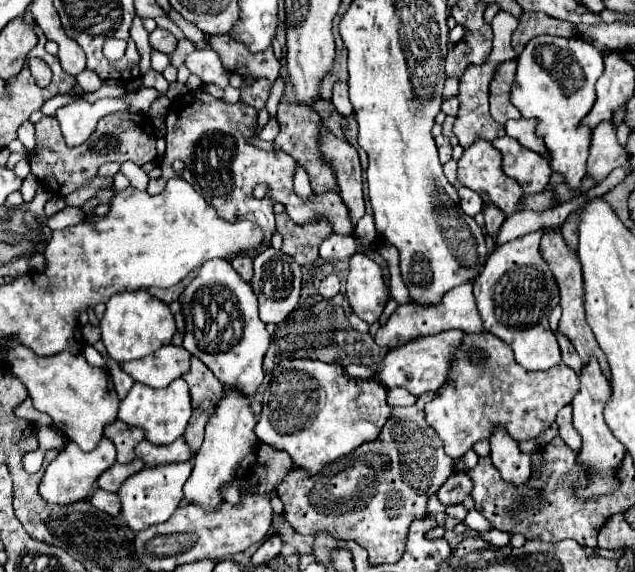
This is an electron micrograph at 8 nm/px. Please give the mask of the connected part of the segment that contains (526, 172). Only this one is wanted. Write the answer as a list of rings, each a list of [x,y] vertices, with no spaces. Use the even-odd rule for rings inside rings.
[[[510,136],[496,138],[492,142],[496,150],[502,154],[502,170],[506,176],[514,178],[526,194],[542,192],[550,180],[550,164],[544,156],[536,154],[534,150],[524,148]]]

